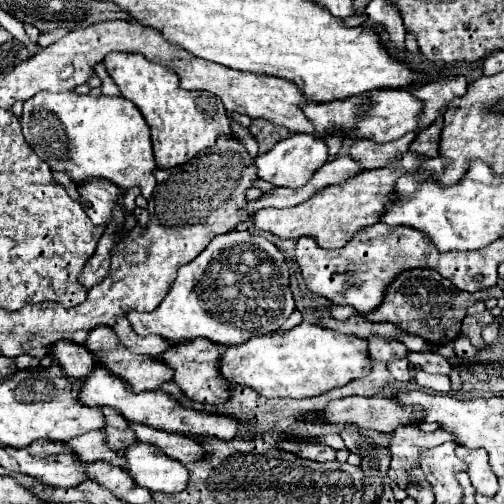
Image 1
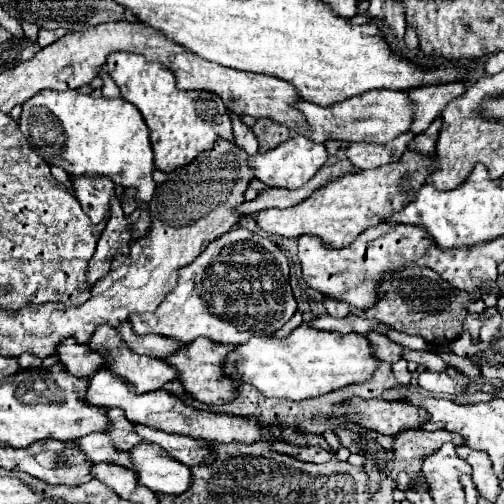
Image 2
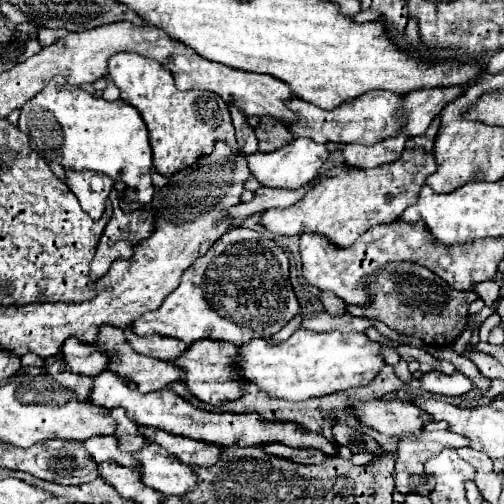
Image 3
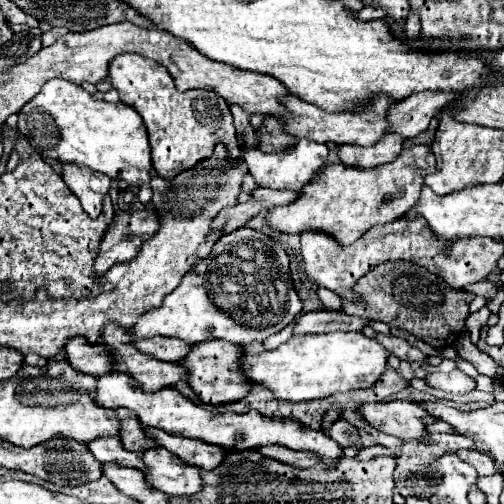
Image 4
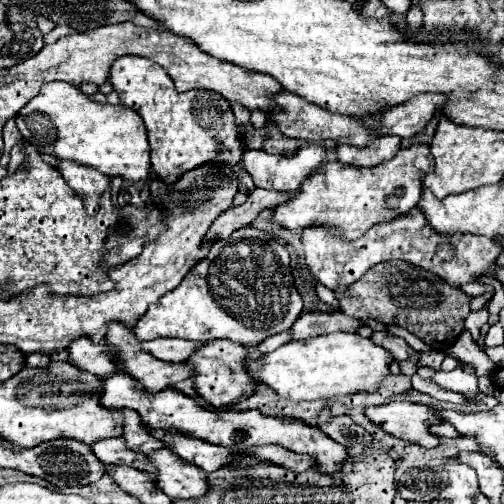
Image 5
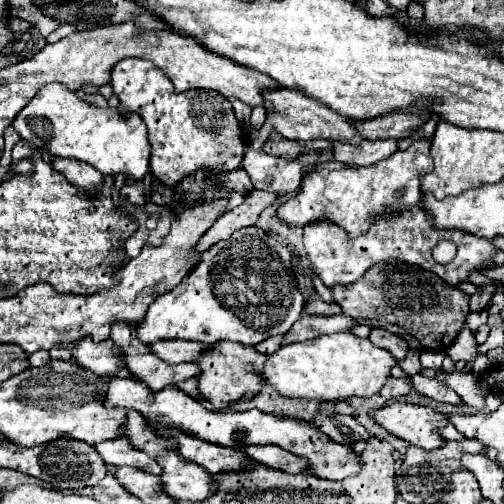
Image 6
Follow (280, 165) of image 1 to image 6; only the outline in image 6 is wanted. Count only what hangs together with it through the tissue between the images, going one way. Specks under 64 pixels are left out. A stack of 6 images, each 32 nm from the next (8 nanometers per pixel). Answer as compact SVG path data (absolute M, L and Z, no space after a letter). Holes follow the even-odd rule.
M248 150L242 166L248 172L256 190L268 190L276 194L296 192L304 174L320 160L320 152L306 150L294 160L270 156L264 150Z

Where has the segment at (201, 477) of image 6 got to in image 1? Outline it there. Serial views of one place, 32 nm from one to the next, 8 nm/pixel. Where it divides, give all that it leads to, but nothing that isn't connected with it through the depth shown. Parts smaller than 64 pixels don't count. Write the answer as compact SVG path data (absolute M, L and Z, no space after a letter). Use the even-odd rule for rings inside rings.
M136 442L124 450L126 466L132 480L152 492L180 492L186 488L188 472L184 464L164 456L156 446Z

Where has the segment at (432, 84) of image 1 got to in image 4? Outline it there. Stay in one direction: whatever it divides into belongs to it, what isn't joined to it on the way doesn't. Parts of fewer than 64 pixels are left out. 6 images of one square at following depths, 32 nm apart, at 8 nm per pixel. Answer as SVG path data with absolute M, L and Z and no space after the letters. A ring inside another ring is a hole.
M426 90L416 92L396 104L390 112L392 120L392 132L398 132L400 136L414 138L422 134L430 120L452 100L456 98L456 92L442 92L442 90Z

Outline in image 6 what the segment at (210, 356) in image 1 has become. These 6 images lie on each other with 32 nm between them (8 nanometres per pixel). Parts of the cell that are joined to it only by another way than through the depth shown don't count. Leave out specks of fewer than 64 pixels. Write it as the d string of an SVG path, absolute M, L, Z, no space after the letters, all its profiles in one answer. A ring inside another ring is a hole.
M220 340L216 344L212 344L210 348L206 348L198 358L196 364L200 368L200 376L198 376L198 390L200 394L214 404L216 410L224 410L228 404L238 402L242 398L252 398L254 394L258 394L258 390L262 388L262 378L260 378L260 368L264 366L266 356L256 352L252 346L244 346L244 344L236 344L236 342L228 342L228 340Z

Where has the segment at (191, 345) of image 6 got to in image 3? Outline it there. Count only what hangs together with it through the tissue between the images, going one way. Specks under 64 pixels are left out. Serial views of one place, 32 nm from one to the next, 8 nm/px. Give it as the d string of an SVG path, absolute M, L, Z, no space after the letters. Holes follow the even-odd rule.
M124 328L124 336L138 354L148 354L150 358L160 360L174 360L188 348L182 340L172 340L166 336L136 336L130 328Z

